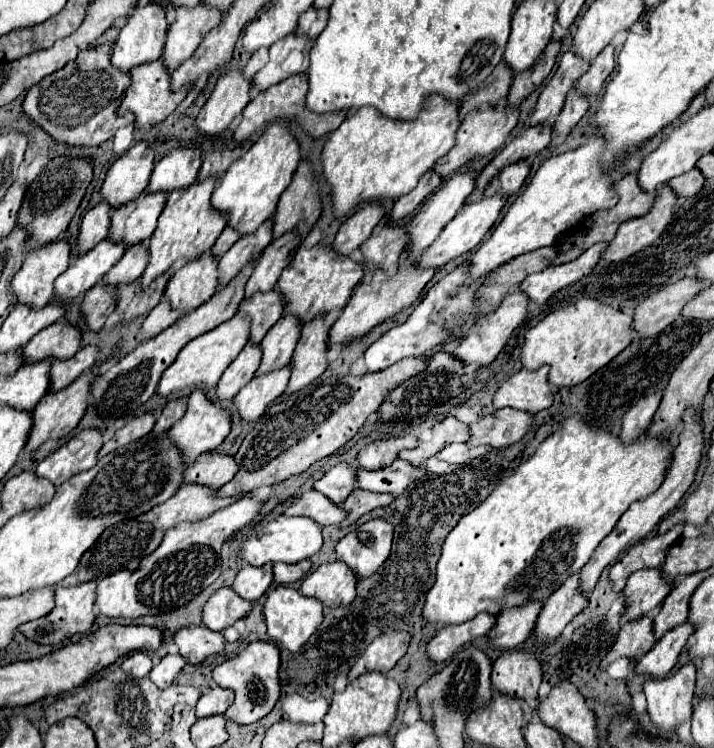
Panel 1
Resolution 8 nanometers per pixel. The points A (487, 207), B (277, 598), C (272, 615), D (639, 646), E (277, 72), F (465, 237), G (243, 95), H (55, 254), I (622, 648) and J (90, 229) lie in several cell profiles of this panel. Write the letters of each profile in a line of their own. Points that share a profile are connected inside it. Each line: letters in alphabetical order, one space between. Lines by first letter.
A F
B C
D I
E
G
H
J

